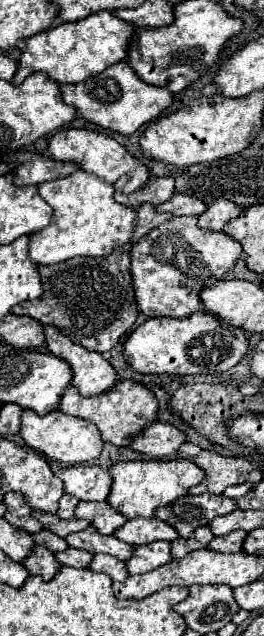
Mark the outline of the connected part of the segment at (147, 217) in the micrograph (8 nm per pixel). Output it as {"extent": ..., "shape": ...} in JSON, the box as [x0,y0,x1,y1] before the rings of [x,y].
{"extent":[132,203,172,243],"shape":[[[144,203],[138,207],[138,227],[136,227],[136,235],[132,237],[132,243],[136,243],[140,237],[144,237],[148,231],[152,231],[154,227],[166,223],[168,219],[172,219],[172,213],[160,213],[156,211],[156,207],[152,203]]]}

